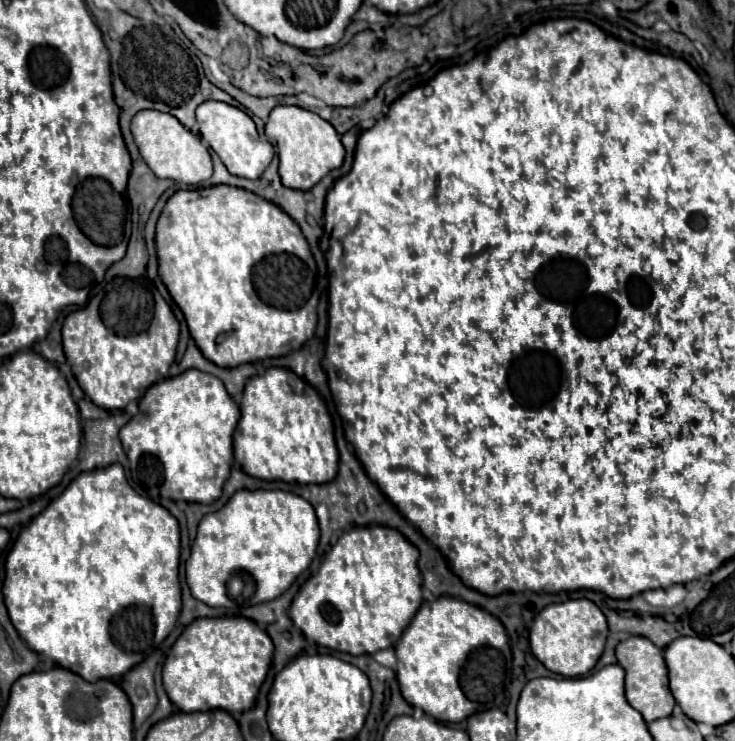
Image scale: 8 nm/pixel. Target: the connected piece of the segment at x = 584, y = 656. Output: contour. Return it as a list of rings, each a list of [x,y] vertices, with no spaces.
[[[582,598],[582,600],[568,600],[562,604],[550,604],[546,606],[536,618],[530,628],[530,648],[532,654],[550,670],[566,678],[576,678],[582,674],[588,674],[606,644],[608,626],[602,610]]]

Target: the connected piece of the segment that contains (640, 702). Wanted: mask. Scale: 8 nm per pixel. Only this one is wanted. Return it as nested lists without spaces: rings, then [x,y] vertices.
[[[632,636],[616,646],[616,658],[618,658],[618,664],[626,670],[626,698],[630,706],[634,706],[642,714],[644,722],[652,722],[672,714],[676,702],[668,688],[668,668],[666,668],[662,650],[656,648],[644,636]]]

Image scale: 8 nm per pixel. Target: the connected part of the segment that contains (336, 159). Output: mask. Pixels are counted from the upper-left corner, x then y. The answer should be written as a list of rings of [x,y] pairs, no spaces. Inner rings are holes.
[[[276,106],[266,122],[266,136],[276,142],[280,158],[280,178],[286,188],[310,190],[330,170],[336,170],[344,162],[344,146],[334,126],[322,120],[318,114],[298,106]]]

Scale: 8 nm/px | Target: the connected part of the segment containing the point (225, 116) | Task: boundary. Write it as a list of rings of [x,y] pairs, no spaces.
[[[208,100],[208,102],[202,102],[198,106],[196,122],[200,126],[202,142],[220,156],[220,160],[224,162],[228,172],[234,176],[256,180],[274,158],[272,144],[268,140],[260,140],[252,118],[240,108],[234,108],[234,106],[224,104],[224,102]]]

